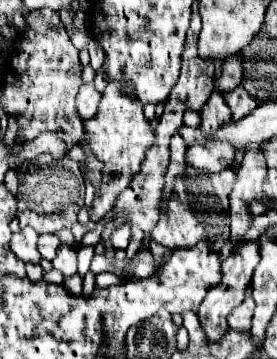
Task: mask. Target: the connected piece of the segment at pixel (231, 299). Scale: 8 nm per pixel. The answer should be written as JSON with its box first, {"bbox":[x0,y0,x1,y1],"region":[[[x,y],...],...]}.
{"bbox":[198,241,260,343],"region":[[[244,241],[242,247],[240,247],[238,251],[234,251],[234,253],[224,261],[224,265],[222,265],[222,281],[220,281],[218,285],[214,285],[214,287],[208,289],[204,301],[202,301],[200,307],[198,307],[198,319],[200,319],[200,325],[202,325],[204,333],[206,333],[206,339],[208,339],[210,343],[220,341],[220,339],[224,337],[224,333],[228,331],[228,321],[226,321],[226,317],[228,317],[228,313],[230,313],[236,305],[242,303],[242,299],[244,299],[244,289],[250,285],[250,279],[252,279],[252,273],[254,273],[254,269],[256,269],[258,261],[260,261],[260,255],[258,255],[258,243],[256,243],[256,241]]]}

